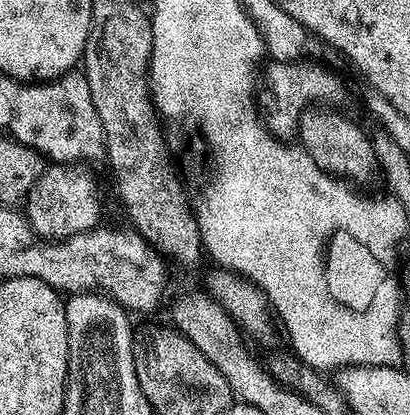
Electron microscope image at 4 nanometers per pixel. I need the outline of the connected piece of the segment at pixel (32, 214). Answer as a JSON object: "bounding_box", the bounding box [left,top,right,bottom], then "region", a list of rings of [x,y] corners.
{"bounding_box":[23,165,101,241],"region":[[[53,165],[42,170],[40,177],[35,181],[33,188],[23,203],[23,214],[29,220],[38,239],[46,241],[62,241],[75,237],[84,231],[91,231],[98,226],[101,215],[101,203],[97,200],[97,183],[88,175],[73,165]]]}

